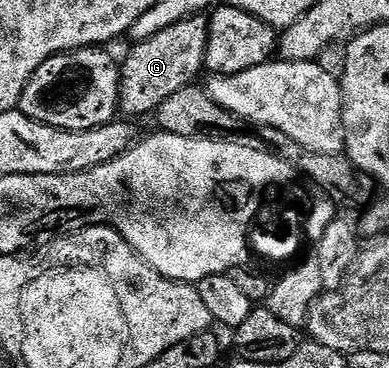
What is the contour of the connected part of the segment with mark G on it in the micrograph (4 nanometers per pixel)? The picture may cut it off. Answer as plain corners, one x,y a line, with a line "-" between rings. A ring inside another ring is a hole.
205,16
189,17
152,39
139,41
133,46
130,58
120,65
120,99
118,108
127,118
146,117
157,114
160,103
176,95
184,87
199,80
198,72
203,72
208,47
209,20

